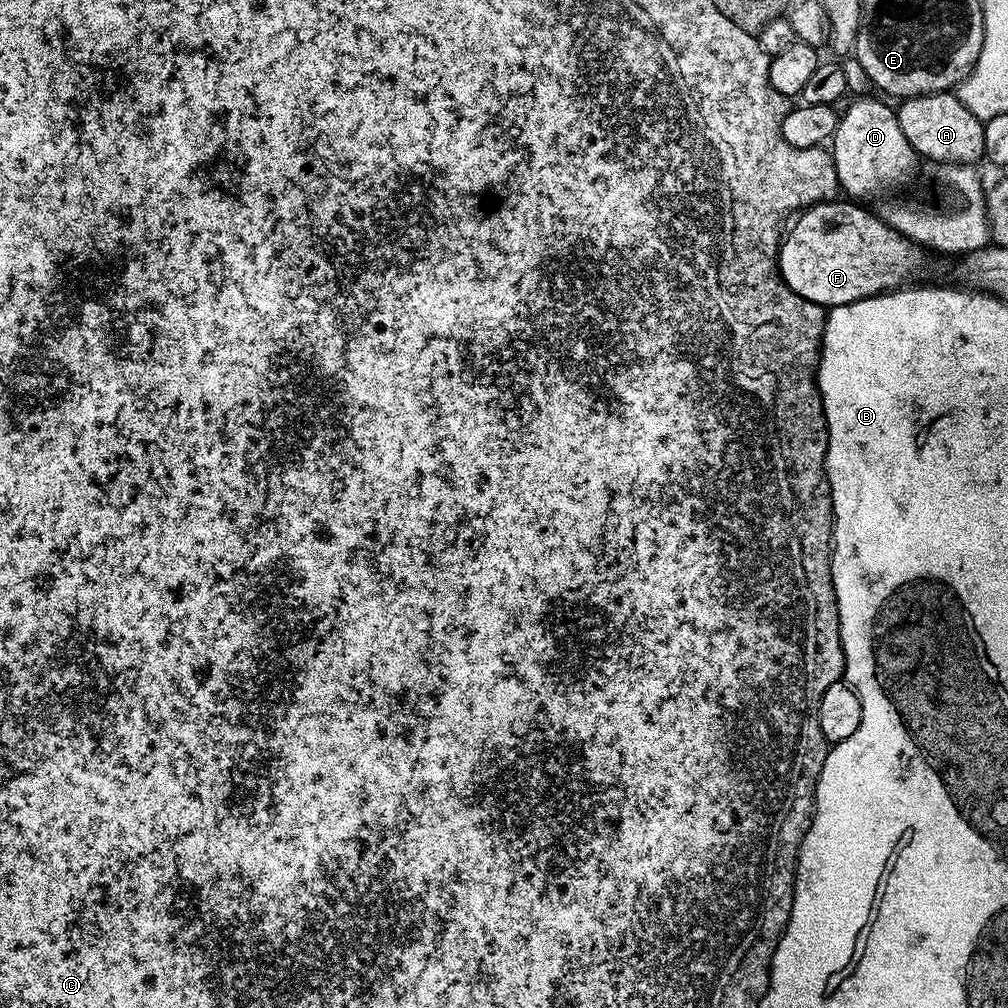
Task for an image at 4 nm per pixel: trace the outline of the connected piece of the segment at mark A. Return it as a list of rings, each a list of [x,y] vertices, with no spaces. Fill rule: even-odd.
[[[955,91],[909,96],[896,108],[898,126],[917,157],[938,160],[942,166],[972,166],[984,160],[984,121],[970,114]]]

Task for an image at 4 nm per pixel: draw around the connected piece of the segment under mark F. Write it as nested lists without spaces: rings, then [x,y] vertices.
[[[840,199],[825,200],[803,209],[791,221],[792,229],[783,233],[778,267],[785,286],[794,290],[794,294],[831,310],[923,281],[920,279],[928,264],[921,245],[891,228],[877,213],[875,216],[867,212],[860,205],[863,203]]]

